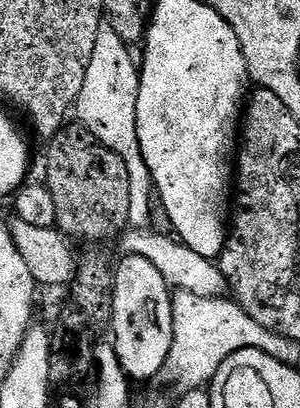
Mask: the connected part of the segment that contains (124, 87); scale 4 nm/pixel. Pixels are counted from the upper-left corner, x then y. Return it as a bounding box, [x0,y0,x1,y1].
[75,28,155,229]

